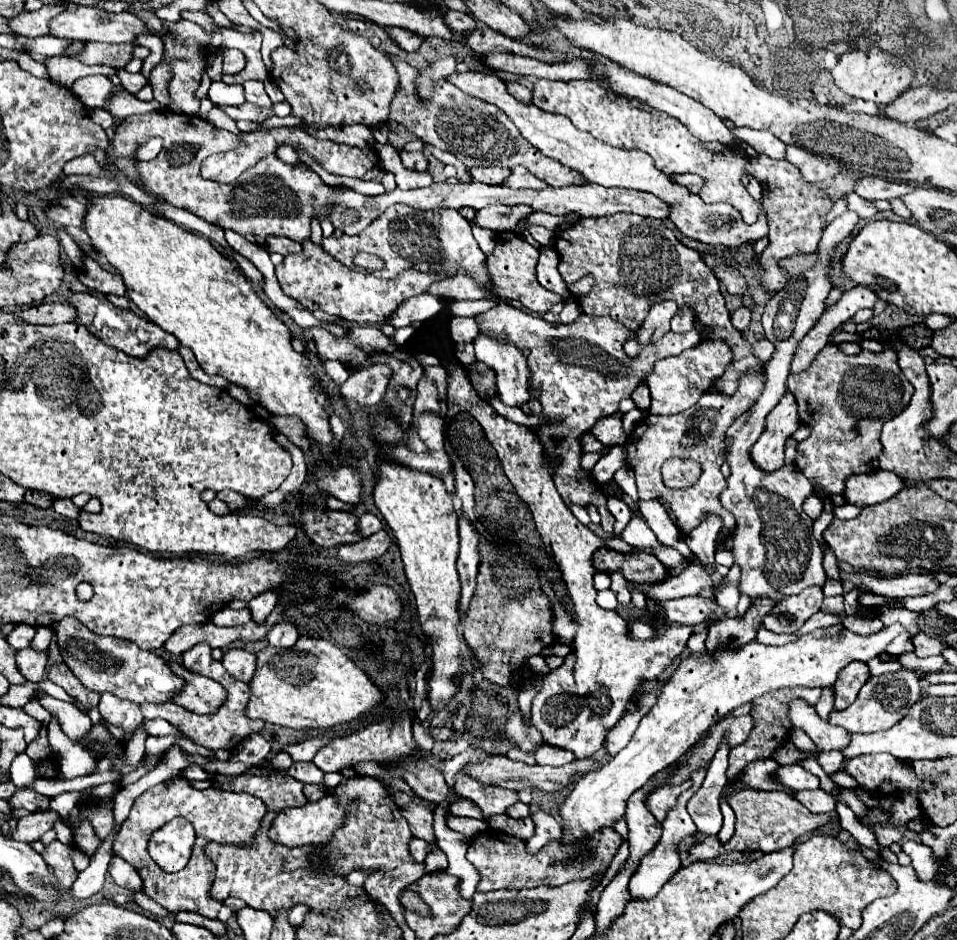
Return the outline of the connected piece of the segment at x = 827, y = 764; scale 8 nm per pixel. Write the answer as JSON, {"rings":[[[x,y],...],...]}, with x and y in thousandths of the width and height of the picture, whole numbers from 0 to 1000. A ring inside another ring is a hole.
{"rings":[[[864,799],[864,801],[856,801],[854,810],[856,814],[862,818],[862,822],[870,822],[870,820],[877,820],[881,816],[881,803],[879,801],[873,801],[873,799]]]}

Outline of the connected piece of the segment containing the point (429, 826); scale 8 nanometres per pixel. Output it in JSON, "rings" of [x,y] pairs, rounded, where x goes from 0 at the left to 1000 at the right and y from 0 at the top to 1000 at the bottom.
{"rings":[[[425,856],[423,859],[425,873],[429,880],[432,890],[442,893],[442,895],[455,895],[452,888],[452,863],[446,859],[436,859],[436,856]]]}

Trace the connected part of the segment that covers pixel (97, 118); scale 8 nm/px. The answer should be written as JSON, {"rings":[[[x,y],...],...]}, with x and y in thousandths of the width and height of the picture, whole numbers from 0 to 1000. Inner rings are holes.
{"rings":[[[100,116],[95,118],[94,120],[95,126],[97,129],[106,135],[106,137],[114,137],[114,135],[118,135],[122,129],[114,122],[113,119],[111,119],[109,116]]]}

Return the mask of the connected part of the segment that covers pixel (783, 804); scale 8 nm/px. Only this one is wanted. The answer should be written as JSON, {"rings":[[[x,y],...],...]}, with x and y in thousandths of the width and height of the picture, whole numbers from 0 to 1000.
{"rings":[[[774,837],[774,839],[768,839],[753,848],[768,863],[768,869],[770,869],[768,888],[760,897],[753,897],[751,890],[747,890],[747,888],[739,890],[735,897],[722,901],[720,911],[712,916],[714,922],[720,921],[728,914],[737,916],[737,914],[745,914],[745,912],[751,912],[751,910],[764,907],[764,905],[797,905],[797,907],[814,905],[814,903],[827,901],[833,890],[862,878],[868,869],[875,869],[875,865],[850,867],[839,856],[835,856],[835,852],[829,846],[822,846],[820,841],[793,841],[793,839]]]}

